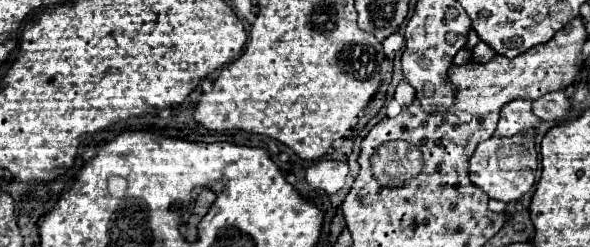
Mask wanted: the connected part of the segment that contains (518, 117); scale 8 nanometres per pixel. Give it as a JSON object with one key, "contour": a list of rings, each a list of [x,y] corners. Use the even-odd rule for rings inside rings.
{"contour":[[[518,99],[510,101],[500,111],[500,121],[494,131],[494,137],[512,137],[516,133],[536,129],[542,121],[532,113],[532,101],[530,99]]]}

